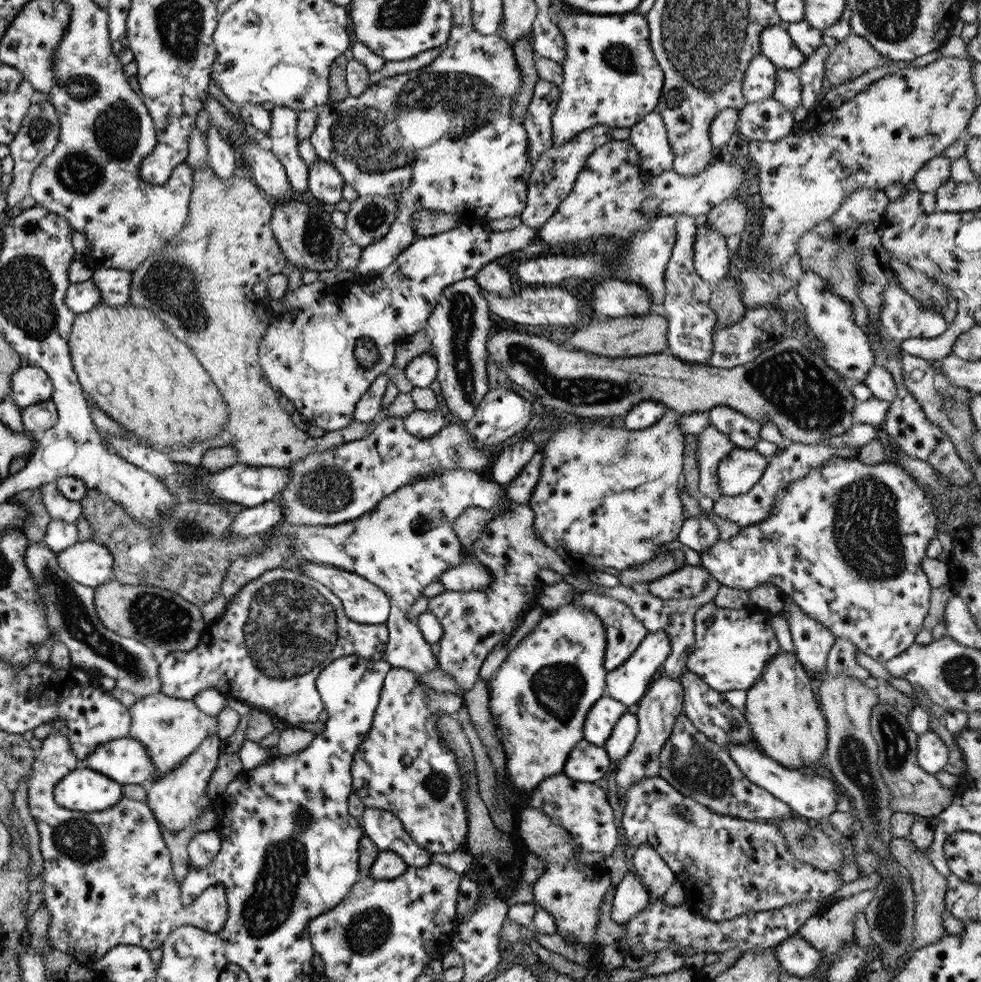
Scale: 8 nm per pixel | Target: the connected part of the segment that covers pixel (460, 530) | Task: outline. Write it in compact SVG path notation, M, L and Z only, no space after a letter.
M478 506L466 508L456 520L454 520L454 531L458 535L458 540L465 548L470 548L478 536L484 534L484 528L490 520L494 518L492 512L484 510Z

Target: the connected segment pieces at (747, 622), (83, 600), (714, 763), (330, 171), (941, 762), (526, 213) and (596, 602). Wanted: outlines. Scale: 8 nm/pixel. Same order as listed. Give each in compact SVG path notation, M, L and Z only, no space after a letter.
M716 603L704 604L694 616L694 648L686 660L686 669L704 679L718 692L748 690L766 670L768 662L780 651L772 628L771 613L747 607L740 610L720 608Z
M29 545L23 560L44 604L46 622L56 639L68 647L72 665L87 671L99 669L108 678L116 680L118 690L130 692L137 699L160 693L162 679L158 675L158 666L161 659L154 656L154 650L146 644L117 635L102 624L94 606L95 588L72 580L57 563L56 553L46 545Z
M678 714L668 741L660 752L659 775L684 796L710 807L718 815L730 815L749 821L772 822L789 816L792 808L776 796L754 784L732 760L731 753L708 740L688 716Z
M318 158L308 167L308 190L324 204L336 204L343 200L344 177L334 165Z
M934 731L918 735L917 761L924 772L932 775L948 764L948 747Z
M604 125L587 128L580 134L573 136L568 143L553 145L538 157L528 182L528 200L525 209L519 216L525 226L534 230L544 227L551 216L554 216L564 197L568 196L568 193L572 190L580 170L584 168L584 164L588 160L588 156L596 148L600 148L606 142L613 140L612 131L612 128Z
M584 591L583 593L578 592L576 598L572 600L572 603L582 605L582 607L588 607L590 611L594 611L598 619L600 619L600 622L602 622L602 625L604 625L607 640L604 668L606 668L607 672L612 672L612 670L616 670L620 664L624 664L624 661L632 656L632 653L640 646L640 643L646 638L646 635L651 629L647 628L624 602L620 602L620 600L616 600L614 597L600 596L590 591Z

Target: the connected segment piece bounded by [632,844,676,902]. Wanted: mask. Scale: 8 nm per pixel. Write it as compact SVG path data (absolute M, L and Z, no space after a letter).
M648 844L638 846L632 860L637 876L642 880L642 884L650 894L650 902L659 901L676 881L673 870L660 858L660 854Z

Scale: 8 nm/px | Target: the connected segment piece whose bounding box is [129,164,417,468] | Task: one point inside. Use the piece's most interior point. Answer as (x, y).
(200, 283)

